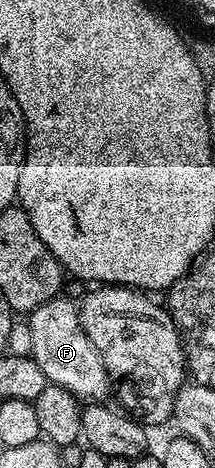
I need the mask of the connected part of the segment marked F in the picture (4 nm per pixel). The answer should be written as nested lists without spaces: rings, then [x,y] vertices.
[[[59,297],[52,301],[44,301],[35,311],[29,312],[28,322],[32,331],[31,356],[44,369],[47,384],[68,389],[79,401],[102,401],[107,397],[112,384],[112,376],[106,372],[104,361],[88,341],[88,333],[84,333],[82,322],[78,316],[75,300]]]

